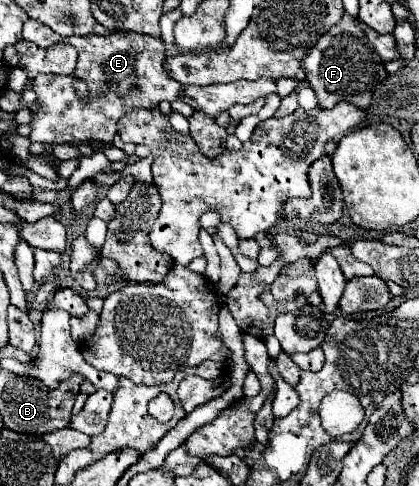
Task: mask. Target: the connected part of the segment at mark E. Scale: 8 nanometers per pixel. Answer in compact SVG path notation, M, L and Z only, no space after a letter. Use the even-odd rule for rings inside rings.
M27 19L23 25L23 39L33 41L39 47L53 43L71 43L79 51L79 61L73 77L39 75L33 79L33 91L41 109L33 113L31 141L39 143L69 143L69 141L103 141L111 143L117 133L117 121L129 109L151 109L165 101L181 99L181 85L167 77L163 59L165 47L161 39L149 35L85 35L85 37L61 37L39 21ZM69 79L83 79L89 87L89 101L81 101L75 89L69 89Z

